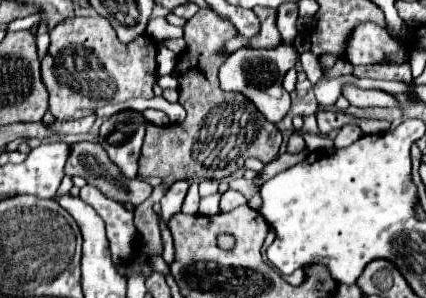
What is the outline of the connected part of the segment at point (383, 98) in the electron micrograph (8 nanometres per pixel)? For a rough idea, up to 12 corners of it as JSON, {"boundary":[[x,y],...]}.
{"boundary":[[344,86],[342,96],[358,108],[398,108],[382,90]]}

